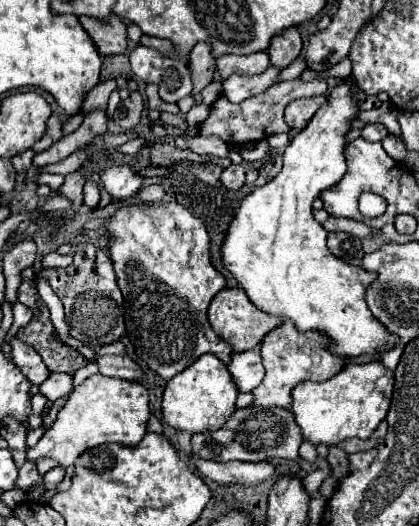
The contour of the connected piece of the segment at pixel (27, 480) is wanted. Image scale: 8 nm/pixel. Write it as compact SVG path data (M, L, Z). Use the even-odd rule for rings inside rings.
M26 464L20 468L20 474L18 474L18 478L16 478L16 488L20 488L20 490L28 490L32 484L36 484L36 482L40 482L42 478L38 478L38 470L34 470L34 474L30 474L30 470L26 468Z

